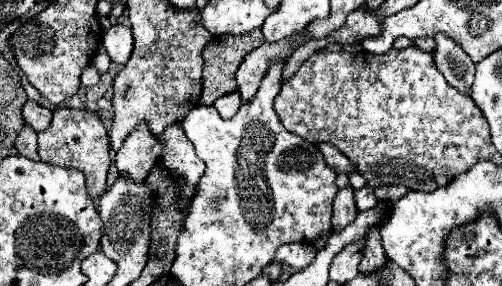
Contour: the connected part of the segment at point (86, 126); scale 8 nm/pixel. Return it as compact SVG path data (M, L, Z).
M75 108L53 110L51 126L39 132L39 156L51 166L69 166L85 174L87 192L91 198L99 198L107 190L107 172L111 166L109 158L109 134L99 118L99 114Z

